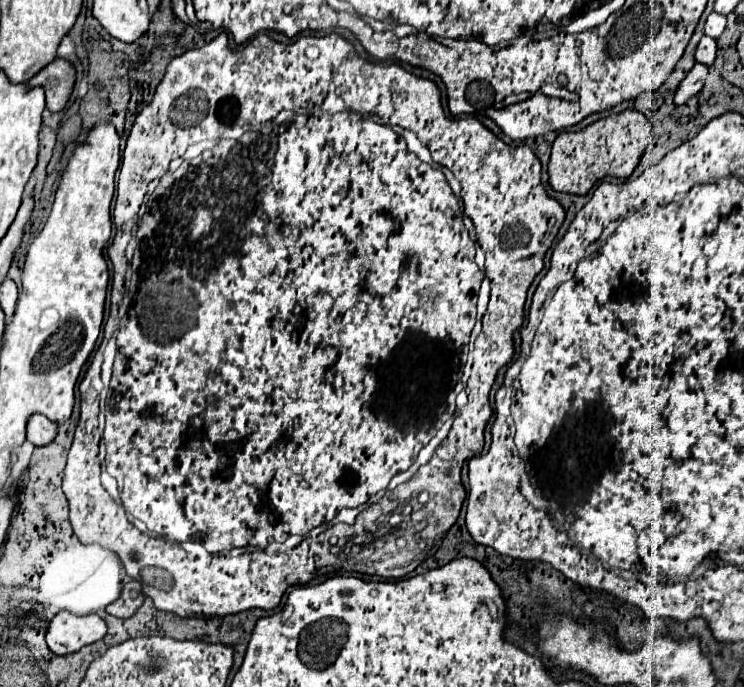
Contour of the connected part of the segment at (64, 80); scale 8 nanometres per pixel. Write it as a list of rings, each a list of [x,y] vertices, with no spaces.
[[[54,59],[38,75],[34,75],[26,83],[26,87],[28,89],[42,87],[46,93],[46,109],[50,113],[58,113],[68,103],[74,81],[76,81],[74,67],[66,59]]]

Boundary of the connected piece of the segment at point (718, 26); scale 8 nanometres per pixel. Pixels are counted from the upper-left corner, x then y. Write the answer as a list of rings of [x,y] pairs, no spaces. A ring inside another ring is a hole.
[[[710,13],[706,23],[704,23],[704,35],[712,37],[712,39],[718,39],[724,29],[726,29],[726,17],[718,15],[718,13]]]

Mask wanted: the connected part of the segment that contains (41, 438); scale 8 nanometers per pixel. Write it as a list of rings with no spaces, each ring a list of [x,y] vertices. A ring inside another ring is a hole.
[[[38,413],[30,415],[26,423],[26,439],[38,447],[52,443],[56,437],[56,431],[58,431],[56,423],[48,421],[44,415],[38,415]]]

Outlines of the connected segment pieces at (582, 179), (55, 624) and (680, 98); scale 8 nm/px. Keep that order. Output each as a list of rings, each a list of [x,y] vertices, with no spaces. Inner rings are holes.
[[[634,109],[598,119],[582,131],[560,133],[552,145],[552,155],[548,163],[550,185],[554,191],[586,195],[594,187],[594,183],[602,181],[604,177],[630,177],[638,165],[642,151],[648,147],[650,141],[650,121]]]
[[[60,611],[48,625],[46,645],[54,655],[68,655],[106,635],[106,623],[98,615],[74,615]]]
[[[696,63],[690,69],[690,73],[682,79],[682,83],[678,85],[678,89],[674,93],[674,105],[684,105],[692,95],[696,95],[704,87],[706,73],[708,73],[708,67],[702,63]]]

